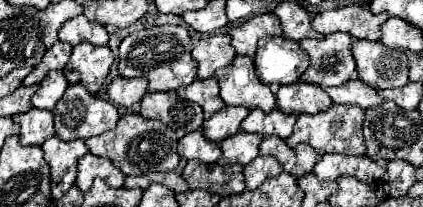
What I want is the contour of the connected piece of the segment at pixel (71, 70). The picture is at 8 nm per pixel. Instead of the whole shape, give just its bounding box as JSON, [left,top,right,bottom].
[63,43,113,95]

